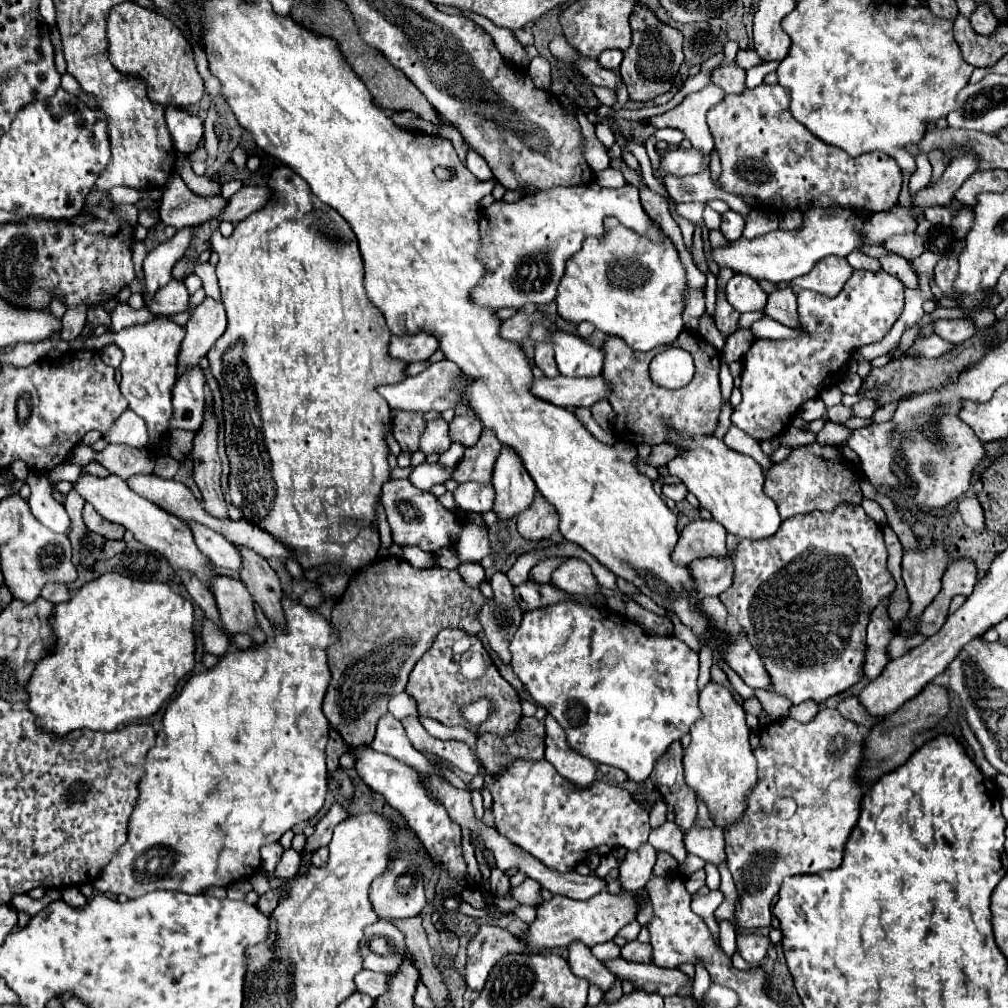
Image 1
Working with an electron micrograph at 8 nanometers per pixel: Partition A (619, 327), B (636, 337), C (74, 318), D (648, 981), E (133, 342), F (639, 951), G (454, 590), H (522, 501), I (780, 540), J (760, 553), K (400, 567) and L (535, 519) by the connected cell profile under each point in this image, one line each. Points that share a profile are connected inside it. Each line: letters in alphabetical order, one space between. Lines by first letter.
A B
C
D
E
F
G K
H
I J
L

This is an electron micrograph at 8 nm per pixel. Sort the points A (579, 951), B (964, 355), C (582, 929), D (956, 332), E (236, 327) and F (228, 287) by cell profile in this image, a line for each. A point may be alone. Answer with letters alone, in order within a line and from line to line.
A
B
C
D
E F

